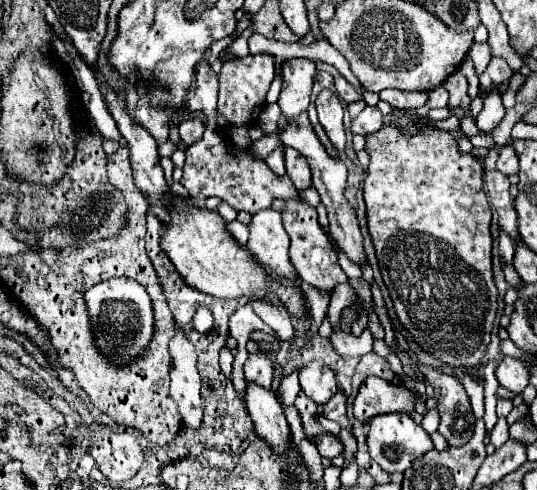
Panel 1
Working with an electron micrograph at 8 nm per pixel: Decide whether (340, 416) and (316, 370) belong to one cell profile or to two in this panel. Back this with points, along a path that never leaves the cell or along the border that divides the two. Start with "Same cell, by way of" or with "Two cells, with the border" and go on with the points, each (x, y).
Two cells, with the border (320, 408), (324, 406), (326, 400), (331, 399), (331, 397), (334, 394), (336, 394), (338, 388)

